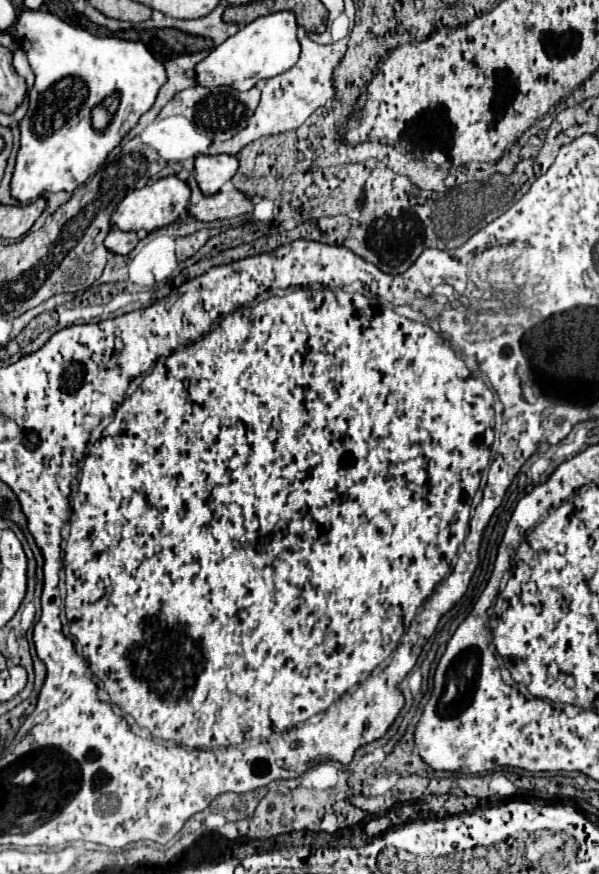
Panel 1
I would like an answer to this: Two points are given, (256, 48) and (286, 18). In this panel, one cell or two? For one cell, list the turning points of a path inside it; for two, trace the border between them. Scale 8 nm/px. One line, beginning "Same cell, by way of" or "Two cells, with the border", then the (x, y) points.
Same cell, by way of (268, 30)

